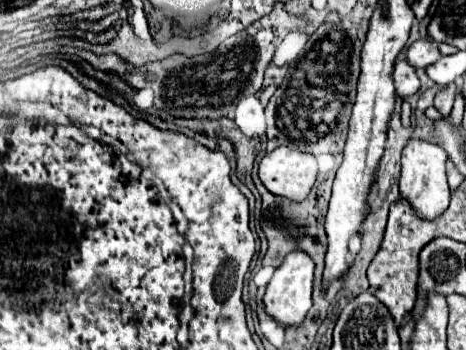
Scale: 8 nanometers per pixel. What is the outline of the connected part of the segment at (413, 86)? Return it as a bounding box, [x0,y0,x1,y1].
[393,59,419,99]

